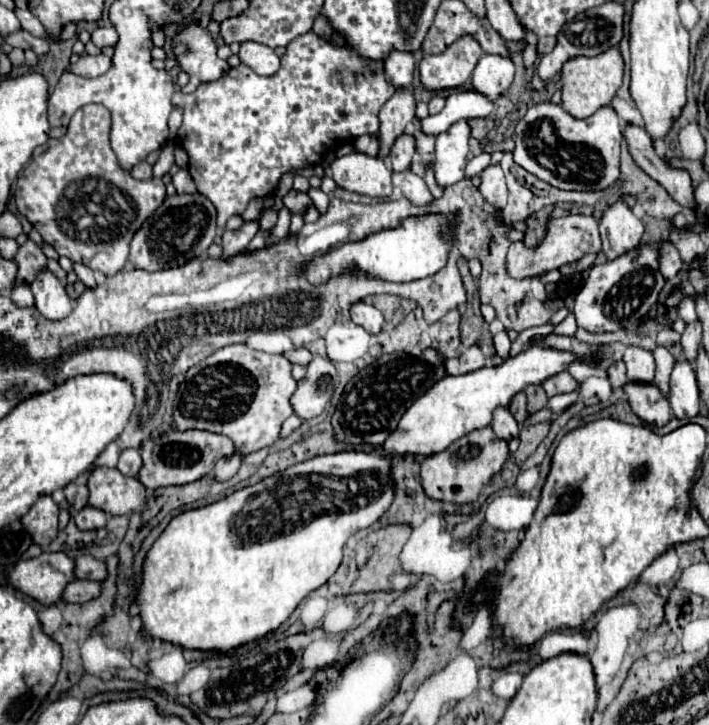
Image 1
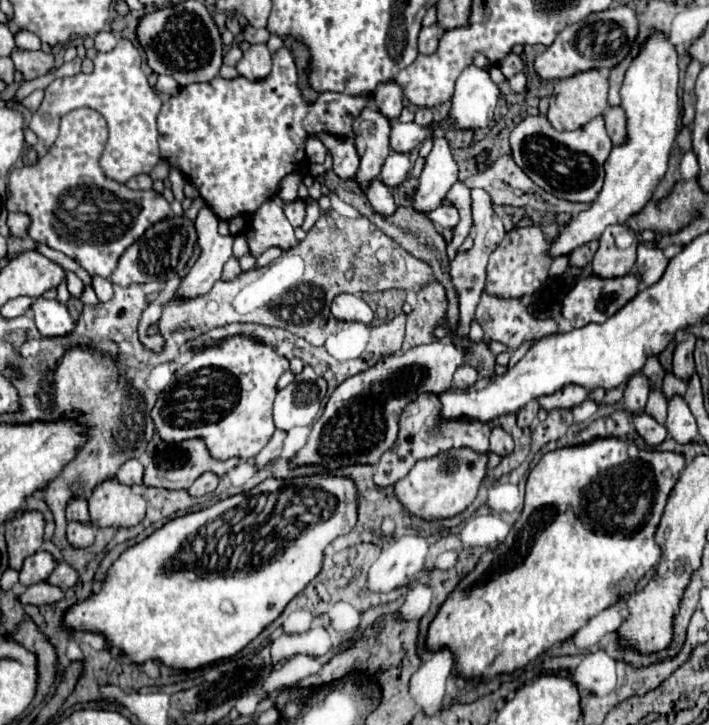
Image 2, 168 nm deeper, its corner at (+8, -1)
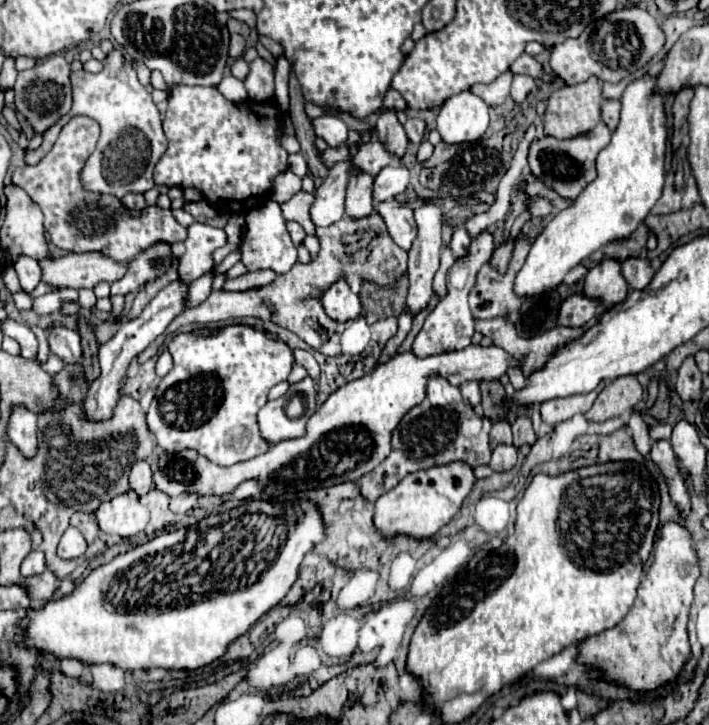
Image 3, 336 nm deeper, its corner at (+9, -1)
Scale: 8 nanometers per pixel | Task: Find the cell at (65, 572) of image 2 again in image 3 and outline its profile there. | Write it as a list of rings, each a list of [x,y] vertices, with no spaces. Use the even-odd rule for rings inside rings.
[[[46,570],[38,576],[22,578],[22,584],[26,584],[26,588],[30,588],[30,596],[34,596],[34,606],[46,604],[48,600],[52,600],[52,596],[56,592],[56,576],[52,574],[52,570]]]

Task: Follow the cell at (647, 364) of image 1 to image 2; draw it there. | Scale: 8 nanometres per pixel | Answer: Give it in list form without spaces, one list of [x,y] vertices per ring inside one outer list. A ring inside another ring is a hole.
[[[635,374],[627,386],[625,386],[625,396],[623,396],[623,406],[625,410],[633,416],[633,414],[641,414],[645,410],[647,404],[647,396],[649,396],[649,382],[643,374]]]

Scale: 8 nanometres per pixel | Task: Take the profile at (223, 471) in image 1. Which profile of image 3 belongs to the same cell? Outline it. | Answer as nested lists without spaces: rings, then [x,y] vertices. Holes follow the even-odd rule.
[[[184,492],[184,494],[180,494],[178,498],[174,498],[174,500],[170,502],[170,508],[172,508],[174,512],[182,514],[182,512],[192,510],[192,508],[196,506],[196,502],[198,502],[198,500],[200,500],[200,498],[198,498],[196,494],[192,494],[192,492]]]

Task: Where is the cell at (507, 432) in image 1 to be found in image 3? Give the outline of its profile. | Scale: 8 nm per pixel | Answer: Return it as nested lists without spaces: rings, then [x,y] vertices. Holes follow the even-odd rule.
[[[500,444],[492,450],[492,460],[490,460],[490,468],[496,472],[502,470],[510,470],[516,464],[516,448],[508,446],[508,444]]]

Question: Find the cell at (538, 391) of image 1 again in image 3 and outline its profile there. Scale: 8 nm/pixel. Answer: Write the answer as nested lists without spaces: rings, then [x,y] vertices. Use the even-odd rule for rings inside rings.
[[[518,416],[516,422],[512,424],[512,432],[514,432],[514,446],[516,448],[530,446],[530,444],[536,442],[536,434],[532,430],[530,416]]]

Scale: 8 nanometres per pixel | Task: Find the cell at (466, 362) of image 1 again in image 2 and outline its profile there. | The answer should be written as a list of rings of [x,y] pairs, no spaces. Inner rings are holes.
[[[463,364],[457,372],[455,372],[455,388],[463,390],[463,388],[469,388],[471,384],[477,382],[477,370],[471,368],[469,364]]]

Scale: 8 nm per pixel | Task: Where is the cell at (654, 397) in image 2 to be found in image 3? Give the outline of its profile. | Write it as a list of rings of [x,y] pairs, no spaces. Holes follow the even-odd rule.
[[[656,422],[654,426],[650,426],[650,436],[652,440],[660,440],[660,438],[670,438],[670,432],[672,432],[672,426],[664,424],[664,422]]]

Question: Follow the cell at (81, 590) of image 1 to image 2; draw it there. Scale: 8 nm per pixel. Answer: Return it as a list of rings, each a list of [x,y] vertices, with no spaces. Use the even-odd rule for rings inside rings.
[[[47,582],[43,584],[33,584],[29,586],[21,596],[19,600],[23,604],[35,604],[35,606],[41,606],[41,604],[53,604],[57,600],[63,598],[63,590],[57,588],[57,586],[51,586]]]

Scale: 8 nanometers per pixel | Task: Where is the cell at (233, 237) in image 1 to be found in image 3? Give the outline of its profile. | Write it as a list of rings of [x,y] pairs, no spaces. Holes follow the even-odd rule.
[[[180,278],[170,282],[166,288],[162,288],[156,294],[156,298],[144,308],[144,312],[138,318],[122,322],[122,326],[116,334],[116,342],[106,342],[98,347],[98,361],[102,368],[102,374],[90,384],[90,392],[84,402],[84,412],[88,418],[104,420],[112,414],[112,408],[120,396],[120,388],[124,386],[124,376],[126,376],[130,360],[136,358],[142,350],[146,350],[168,328],[168,324],[188,308],[188,288],[190,286],[186,282],[182,282]]]

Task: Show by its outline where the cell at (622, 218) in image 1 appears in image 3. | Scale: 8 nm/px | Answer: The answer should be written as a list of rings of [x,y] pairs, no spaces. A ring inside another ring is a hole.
[[[616,258],[602,260],[594,266],[584,280],[586,296],[598,296],[602,300],[602,308],[610,308],[610,304],[618,304],[628,294],[628,282],[622,276],[622,264]]]

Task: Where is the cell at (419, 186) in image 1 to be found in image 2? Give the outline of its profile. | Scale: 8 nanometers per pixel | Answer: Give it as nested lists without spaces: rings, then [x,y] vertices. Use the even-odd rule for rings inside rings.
[[[441,206],[441,208],[433,210],[433,212],[429,212],[427,216],[437,224],[439,230],[443,230],[443,228],[455,230],[455,226],[459,224],[459,214],[457,214],[457,210],[453,206]]]

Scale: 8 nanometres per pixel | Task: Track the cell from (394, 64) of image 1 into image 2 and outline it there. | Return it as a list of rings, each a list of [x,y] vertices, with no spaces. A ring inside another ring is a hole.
[[[395,82],[381,84],[375,90],[373,102],[375,102],[375,108],[379,112],[383,112],[383,116],[387,116],[389,120],[397,120],[403,110],[403,94],[401,94],[399,84],[395,84]]]

